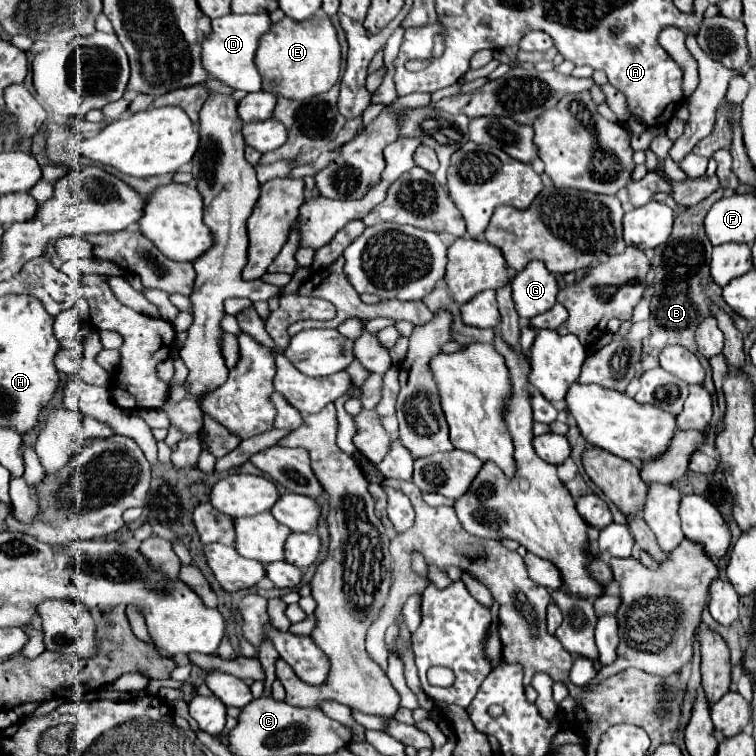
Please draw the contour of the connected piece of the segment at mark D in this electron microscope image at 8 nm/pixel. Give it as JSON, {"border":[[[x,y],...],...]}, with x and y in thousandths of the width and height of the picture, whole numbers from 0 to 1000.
{"border":[[[336,17],[336,20],[296,20],[280,25],[280,46],[267,60],[267,83],[270,91],[291,104],[294,110],[320,118],[320,120],[344,120],[344,97],[336,86],[336,73],[344,57],[347,44],[357,38],[357,20],[354,17]]]}

